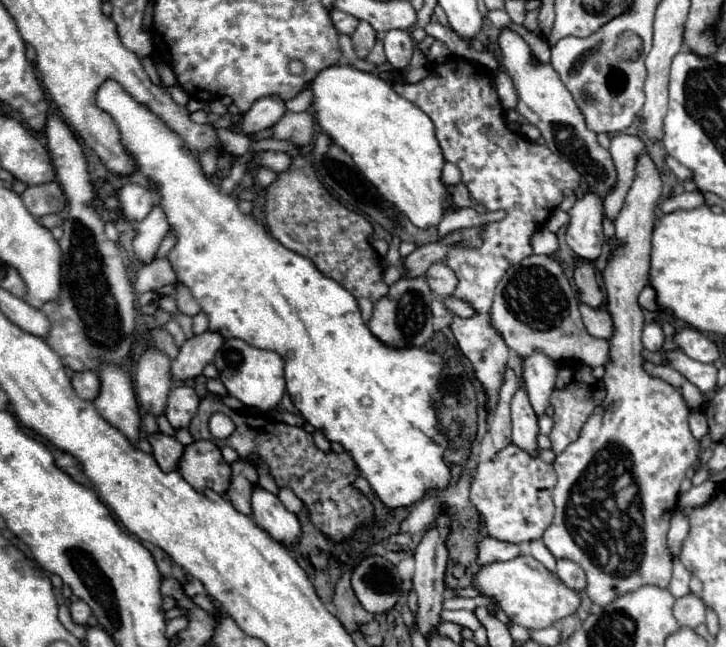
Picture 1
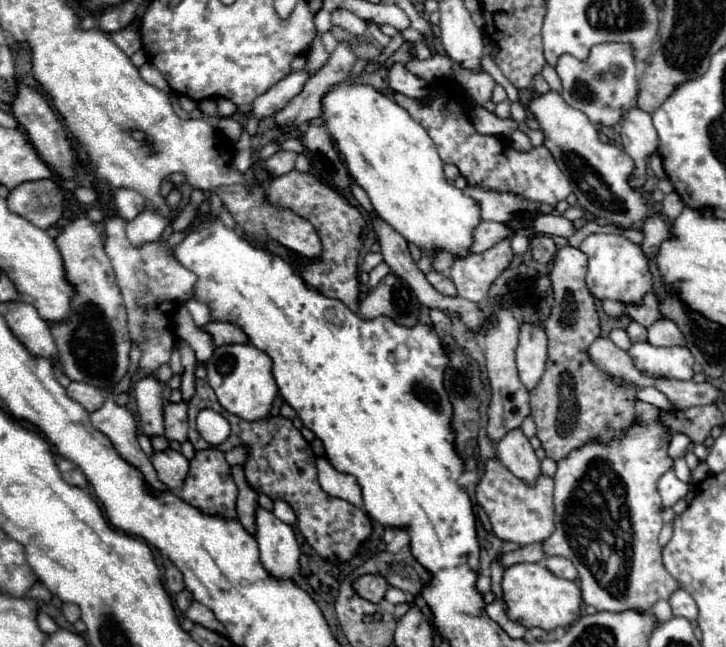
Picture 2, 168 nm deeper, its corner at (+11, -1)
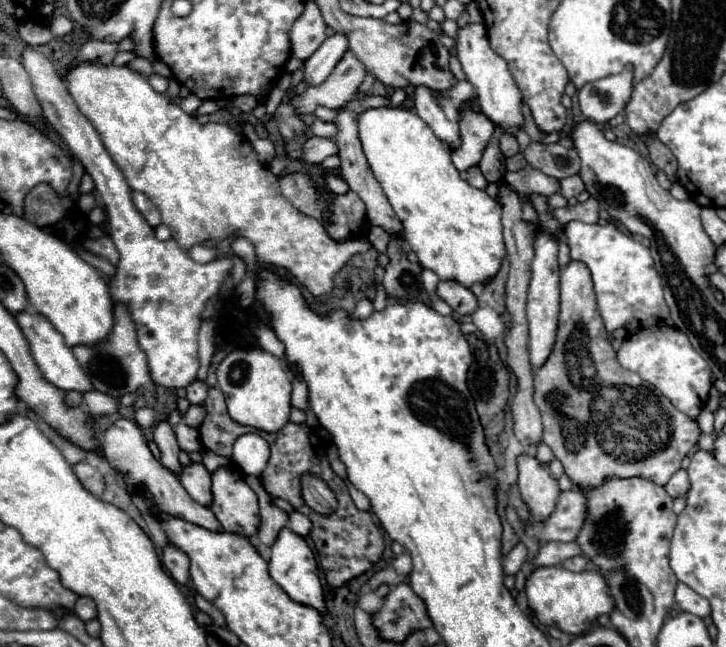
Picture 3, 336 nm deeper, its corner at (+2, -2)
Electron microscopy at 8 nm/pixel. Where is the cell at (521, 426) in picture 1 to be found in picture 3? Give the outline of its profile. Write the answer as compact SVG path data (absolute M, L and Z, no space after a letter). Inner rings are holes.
M525 453L517 457L517 469L519 469L517 487L521 491L523 501L529 505L533 519L535 521L545 519L555 509L555 503L561 493L557 479L553 477L545 463Z

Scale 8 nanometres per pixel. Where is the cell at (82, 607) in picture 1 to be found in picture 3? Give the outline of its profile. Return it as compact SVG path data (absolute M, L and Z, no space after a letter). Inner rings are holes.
M79 597L73 605L73 613L81 619L81 621L91 621L97 617L97 609L95 603L89 597Z

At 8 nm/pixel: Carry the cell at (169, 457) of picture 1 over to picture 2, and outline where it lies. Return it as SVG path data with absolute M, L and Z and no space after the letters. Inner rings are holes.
M164 450L156 452L152 458L152 464L158 472L158 478L170 488L170 490L180 490L184 484L184 478L190 470L190 462L174 450Z

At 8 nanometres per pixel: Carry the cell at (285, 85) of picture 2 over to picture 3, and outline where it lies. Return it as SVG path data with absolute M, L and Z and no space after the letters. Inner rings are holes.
M333 35L323 41L323 45L305 61L303 69L303 81L307 85L321 85L337 65L337 61L347 51L347 37L345 35Z

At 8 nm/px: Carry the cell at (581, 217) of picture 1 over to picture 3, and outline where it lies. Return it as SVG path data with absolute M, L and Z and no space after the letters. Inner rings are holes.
M569 263L563 271L561 271L561 313L559 313L559 331L557 331L557 341L553 345L553 353L547 359L547 363L541 369L535 369L535 403L541 409L543 415L543 443L549 445L549 449L553 451L553 455L563 463L565 473L571 477L571 481L579 487L583 485L601 485L603 477L647 477L657 485L665 485L669 481L669 477L681 469L681 459L697 445L699 437L703 435L703 431L699 429L699 423L695 419L689 419L685 413L677 411L669 399L665 399L665 395L661 395L653 385L645 383L637 373L623 369L617 359L615 359L615 351L611 347L611 343L607 341L607 333L605 333L605 325L601 323L601 313L597 311L597 299L593 295L593 281L589 275L589 267L585 267L585 263ZM623 371L623 375L621 375ZM613 377L621 377L621 385L617 387L617 379Z

